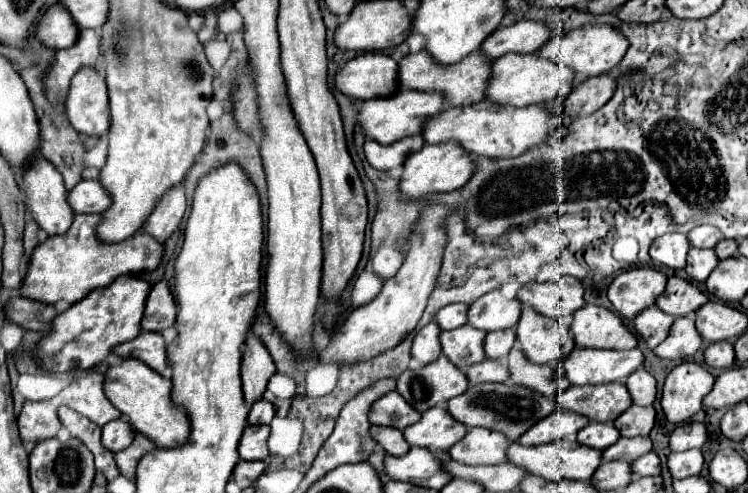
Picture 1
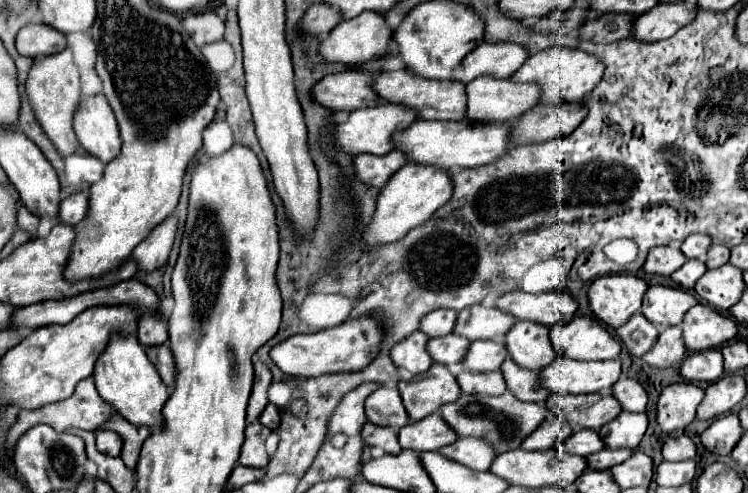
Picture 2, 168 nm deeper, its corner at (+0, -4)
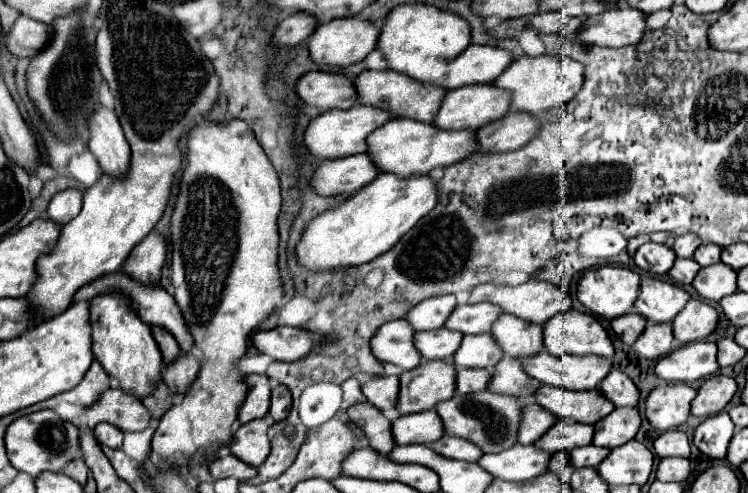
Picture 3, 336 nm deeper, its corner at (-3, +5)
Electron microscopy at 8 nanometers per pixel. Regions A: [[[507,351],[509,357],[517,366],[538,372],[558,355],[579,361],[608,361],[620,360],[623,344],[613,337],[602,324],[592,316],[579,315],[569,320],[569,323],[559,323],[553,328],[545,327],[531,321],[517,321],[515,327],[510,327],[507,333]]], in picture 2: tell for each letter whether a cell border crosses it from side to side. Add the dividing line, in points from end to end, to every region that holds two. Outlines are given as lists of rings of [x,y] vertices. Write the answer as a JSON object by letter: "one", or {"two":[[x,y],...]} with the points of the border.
{"A":{"two":[[551,328],[549,332],[550,341],[558,354]]}}

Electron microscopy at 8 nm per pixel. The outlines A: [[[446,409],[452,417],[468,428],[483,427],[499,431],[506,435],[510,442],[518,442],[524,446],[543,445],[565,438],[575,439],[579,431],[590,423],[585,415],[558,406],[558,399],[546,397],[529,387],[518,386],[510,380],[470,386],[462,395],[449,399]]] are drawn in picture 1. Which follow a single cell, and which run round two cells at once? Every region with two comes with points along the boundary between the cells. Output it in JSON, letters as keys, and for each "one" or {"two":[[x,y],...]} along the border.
{"A":{"two":[[558,406],[546,417],[541,418],[525,430],[518,437],[518,441]]}}

